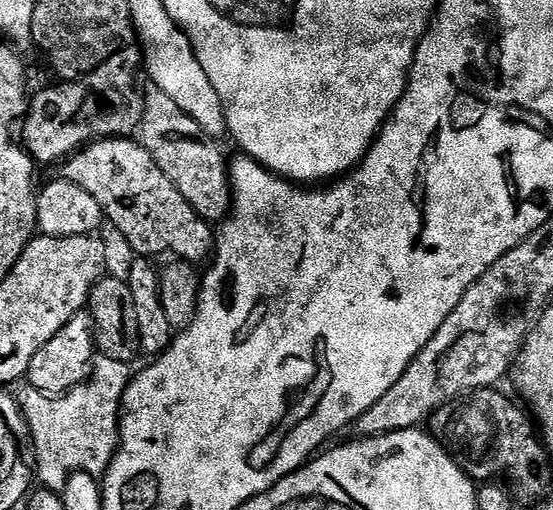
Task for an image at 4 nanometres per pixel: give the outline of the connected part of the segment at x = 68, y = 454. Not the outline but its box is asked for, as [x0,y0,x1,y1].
[18,355,133,492]

